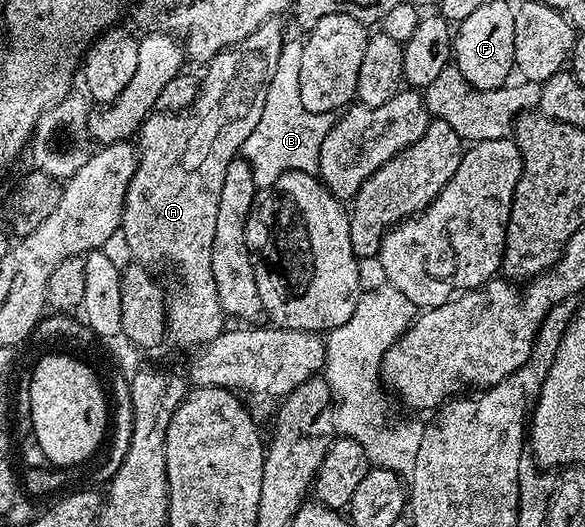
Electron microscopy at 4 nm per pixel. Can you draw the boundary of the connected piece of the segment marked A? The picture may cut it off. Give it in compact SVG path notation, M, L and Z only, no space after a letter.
M281 17L267 19L247 39L238 45L224 49L207 63L205 81L200 82L197 97L188 109L181 112L154 111L141 124L135 137L139 150L135 175L129 180L125 196L125 210L121 216L120 236L125 236L125 245L134 262L146 267L153 265L173 265L181 276L178 287L167 301L165 327L168 340L173 340L181 349L207 345L222 333L227 321L221 312L219 295L215 291L215 279L211 275L211 243L215 239L215 214L219 211L219 194L223 188L223 174L227 163L241 153L243 143L259 115L263 115L263 103L269 94L269 86L275 77L275 63L283 51L287 34Z

